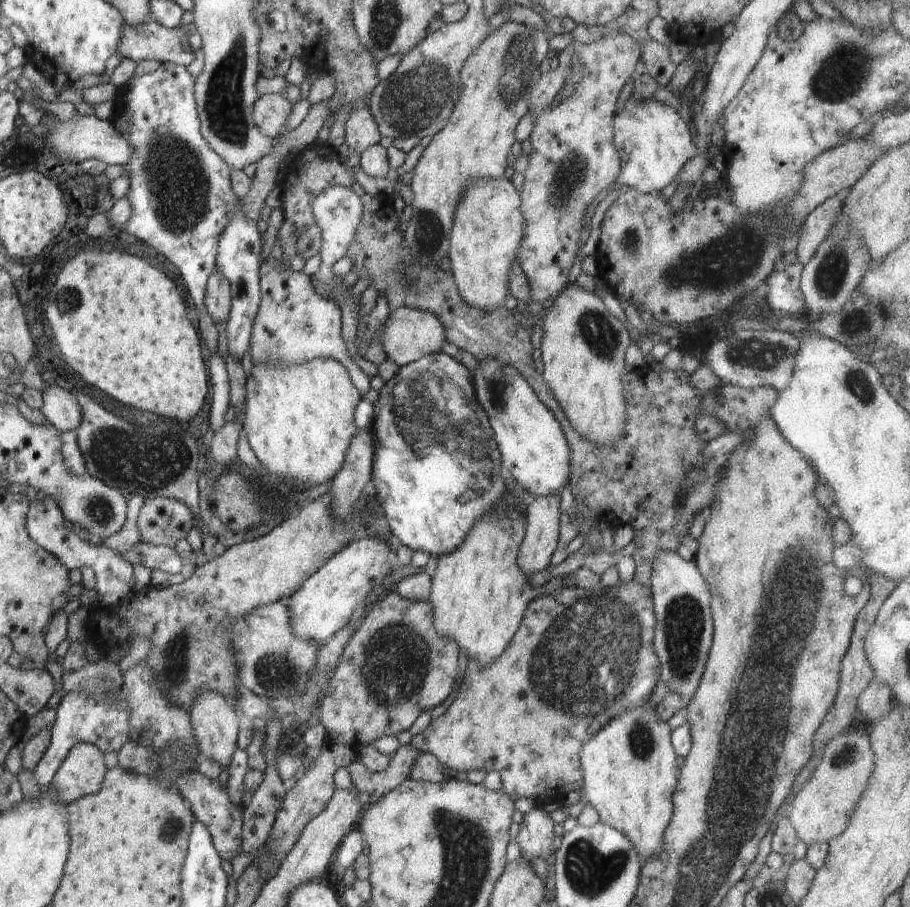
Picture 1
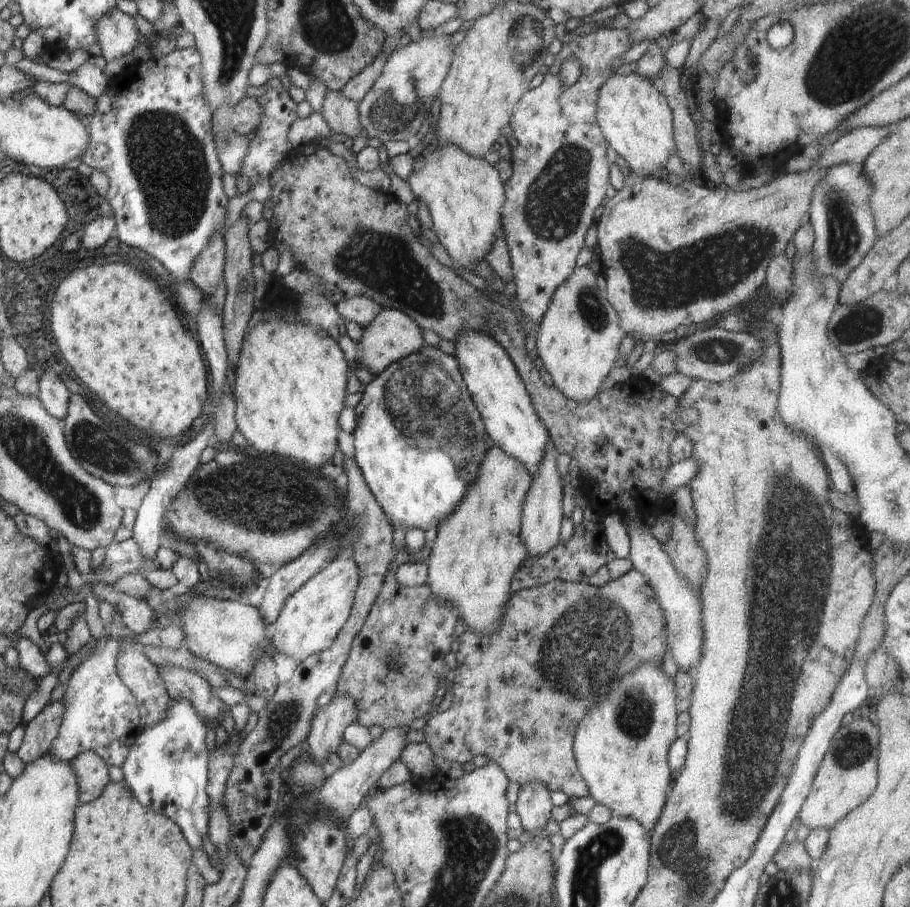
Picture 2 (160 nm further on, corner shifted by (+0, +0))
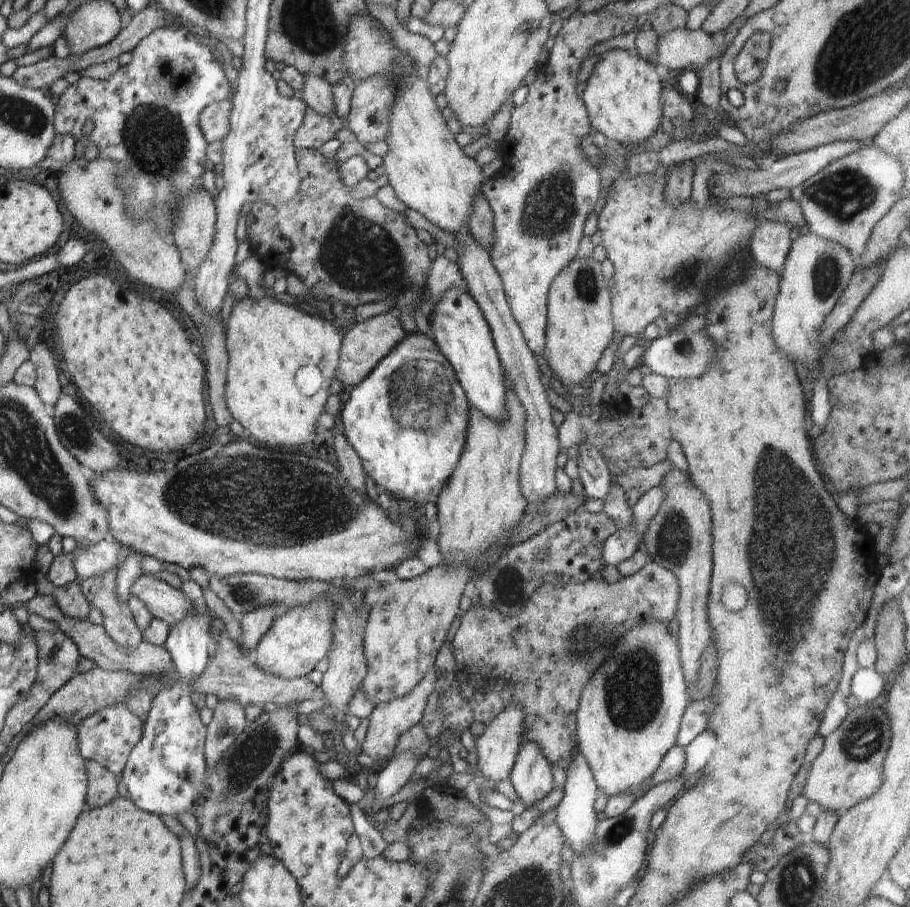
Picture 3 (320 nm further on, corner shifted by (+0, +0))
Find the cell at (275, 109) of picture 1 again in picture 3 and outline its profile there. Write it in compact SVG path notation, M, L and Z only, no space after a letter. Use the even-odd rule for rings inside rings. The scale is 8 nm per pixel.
M226 99L214 102L204 108L200 115L200 128L208 145L220 142L230 134L230 114L232 114L233 100Z

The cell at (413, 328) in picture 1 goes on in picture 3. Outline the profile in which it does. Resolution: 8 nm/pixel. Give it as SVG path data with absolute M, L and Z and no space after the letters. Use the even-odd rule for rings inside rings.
M391 310L378 314L368 320L356 321L343 335L338 374L336 378L344 386L357 386L374 371L378 362L390 354L394 346L398 346L405 337L406 330L401 326L400 318Z

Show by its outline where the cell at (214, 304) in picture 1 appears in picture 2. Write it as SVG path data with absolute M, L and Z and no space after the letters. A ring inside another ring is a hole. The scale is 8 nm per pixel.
M216 231L200 256L194 259L189 278L203 292L214 294L216 284L223 277L225 265L225 240L223 233Z

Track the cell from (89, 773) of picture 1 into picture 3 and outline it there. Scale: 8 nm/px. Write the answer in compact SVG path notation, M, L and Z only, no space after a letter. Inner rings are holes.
M85 759L85 769L88 770L88 806L98 808L110 804L116 796L116 775L97 761Z

